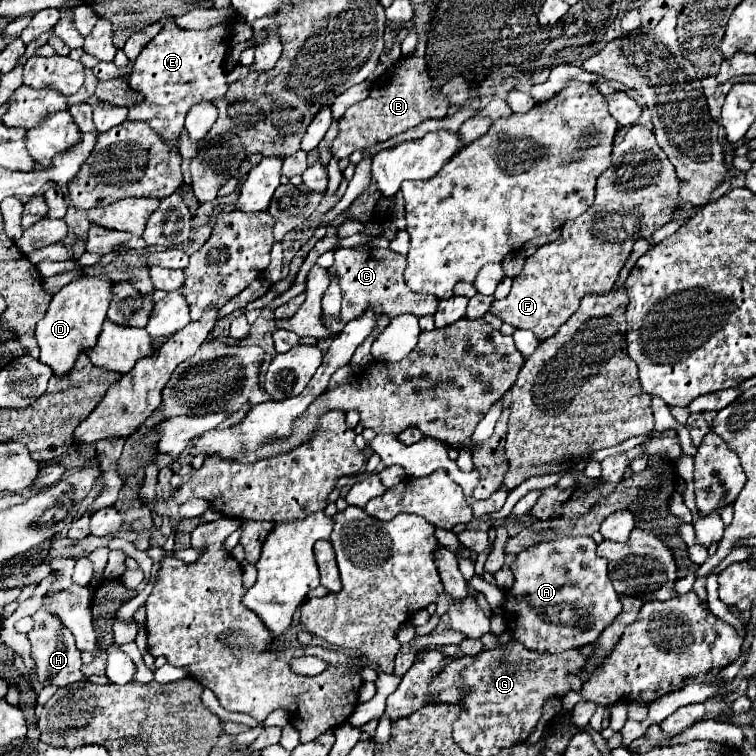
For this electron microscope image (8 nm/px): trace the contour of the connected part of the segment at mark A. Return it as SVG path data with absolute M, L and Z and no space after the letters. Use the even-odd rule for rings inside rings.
M563 537L517 555L511 563L515 583L505 591L503 607L507 629L515 641L539 653L561 653L597 641L603 627L621 611L621 601L607 577L607 561L597 557L595 549L591 537ZM567 575L577 575L577 585ZM581 577L589 577L589 581L581 581Z

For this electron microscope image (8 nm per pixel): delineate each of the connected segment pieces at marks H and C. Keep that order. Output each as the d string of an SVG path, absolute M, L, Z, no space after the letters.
M37 611L33 615L33 629L27 633L31 641L31 657L35 659L35 677L41 685L57 685L65 687L75 681L83 681L85 675L81 673L81 651L75 645L75 639L67 627L63 627L51 613Z
M375 247L337 249L335 263L333 263L333 267L329 267L329 275L333 275L333 273L339 275L343 303L341 303L339 317L323 317L325 325L331 331L341 331L347 321L351 321L353 317L359 317L369 307L373 307L379 313L385 313L389 317L397 317L401 313L415 313L417 317L427 315L427 313L433 315L439 299L433 295L413 293L403 281L403 269L405 269L405 257L391 249L375 249Z

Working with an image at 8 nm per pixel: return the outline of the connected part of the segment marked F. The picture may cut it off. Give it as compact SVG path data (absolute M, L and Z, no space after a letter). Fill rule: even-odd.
M633 125L623 137L623 141L613 147L613 165L597 179L597 193L593 205L577 219L567 221L561 227L559 239L541 245L531 257L525 259L523 271L513 279L511 293L505 299L493 301L489 311L497 315L503 323L509 323L517 329L533 331L539 341L551 337L559 329L559 325L563 325L579 309L581 299L585 295L603 295L613 289L613 283L617 281L619 271L637 239L649 239L659 227L683 213L679 195L681 187L683 181L677 177L673 163L657 145L653 131L643 125Z

